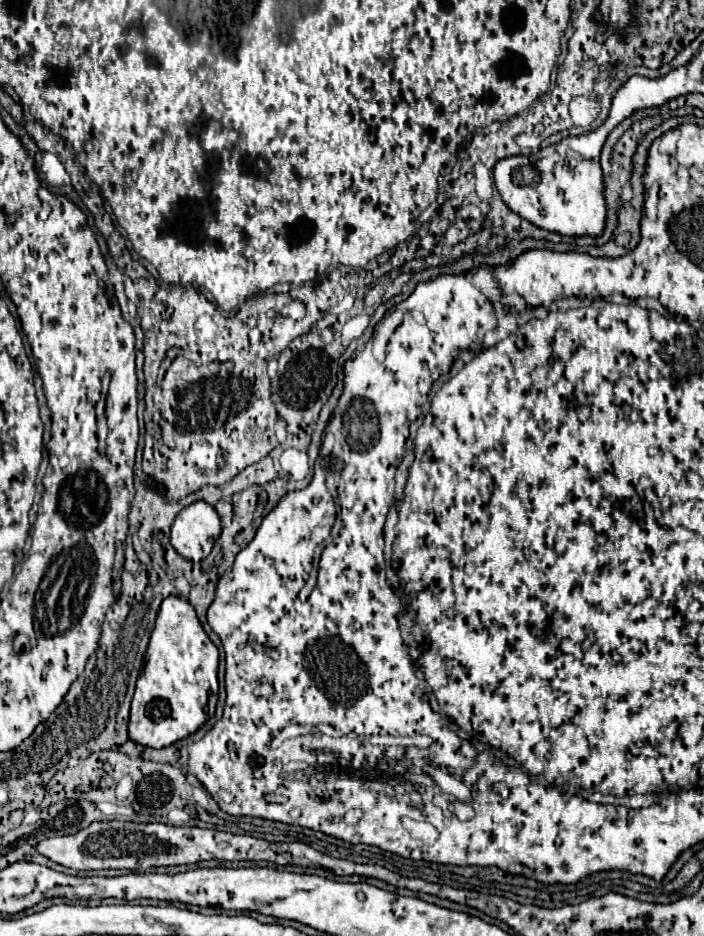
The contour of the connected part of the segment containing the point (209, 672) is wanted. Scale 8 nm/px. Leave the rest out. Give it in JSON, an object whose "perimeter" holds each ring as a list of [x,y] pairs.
{"perimeter":[[[167,596],[161,602],[161,608],[157,612],[155,628],[151,632],[149,646],[145,652],[145,666],[141,676],[137,678],[135,694],[131,700],[129,738],[141,746],[163,748],[193,734],[213,714],[209,712],[209,700],[217,700],[217,694],[219,694],[217,668],[219,668],[219,650],[205,634],[193,606],[179,596]]]}

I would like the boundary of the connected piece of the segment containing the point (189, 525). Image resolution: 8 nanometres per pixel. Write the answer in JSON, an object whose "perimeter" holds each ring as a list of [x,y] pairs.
{"perimeter":[[[199,500],[183,508],[171,526],[171,546],[187,560],[199,562],[209,556],[221,534],[221,520],[213,506]]]}

